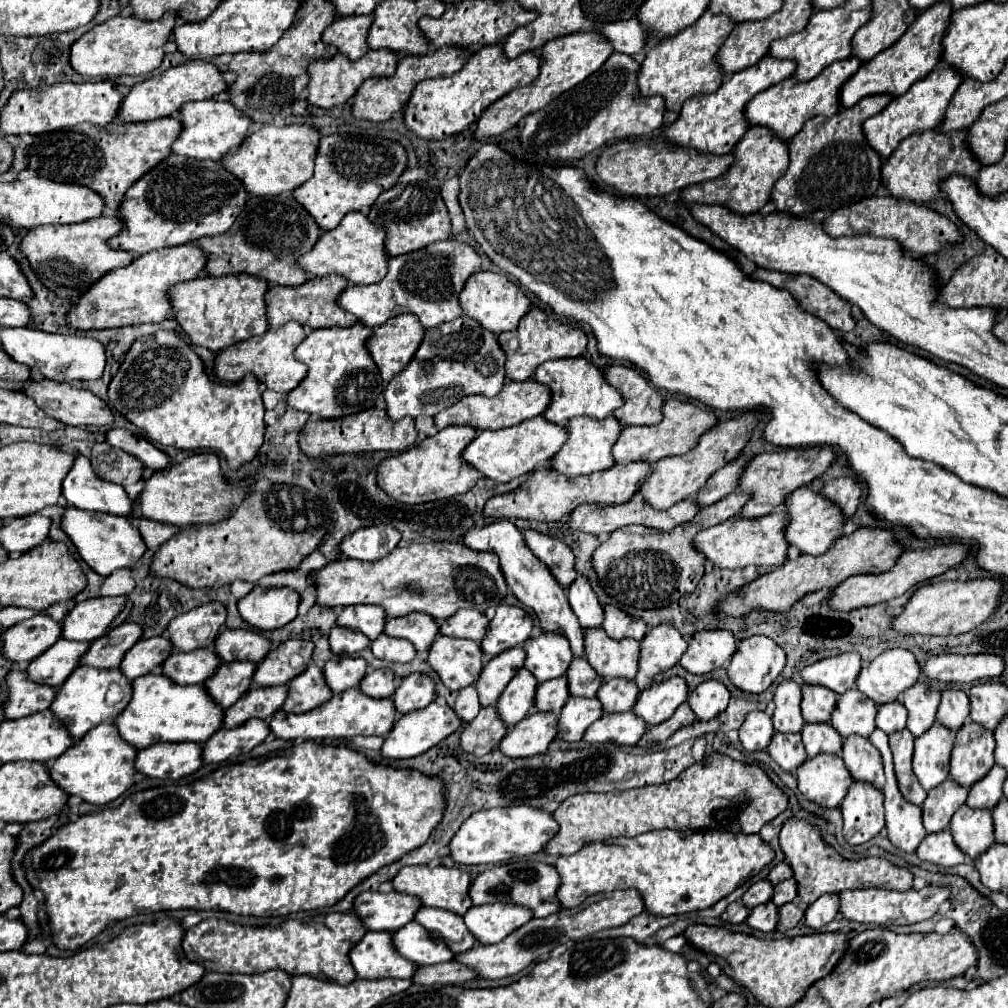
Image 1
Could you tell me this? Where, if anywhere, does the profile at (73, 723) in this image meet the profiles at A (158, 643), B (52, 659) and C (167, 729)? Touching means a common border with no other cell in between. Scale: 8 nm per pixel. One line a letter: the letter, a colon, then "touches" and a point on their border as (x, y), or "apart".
A: touches (124, 675)
B: touches (69, 675)
C: touches (128, 703)

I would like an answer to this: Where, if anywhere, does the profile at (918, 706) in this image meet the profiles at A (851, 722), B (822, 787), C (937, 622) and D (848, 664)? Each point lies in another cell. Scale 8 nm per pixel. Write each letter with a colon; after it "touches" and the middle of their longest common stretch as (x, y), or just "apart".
A: apart
B: apart
C: apart
D: apart

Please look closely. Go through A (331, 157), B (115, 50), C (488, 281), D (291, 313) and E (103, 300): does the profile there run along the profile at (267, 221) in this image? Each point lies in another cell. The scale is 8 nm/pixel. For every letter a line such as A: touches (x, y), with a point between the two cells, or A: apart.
A: touches (307, 211)
B: apart
C: apart
D: touches (291, 285)
E: touches (206, 254)

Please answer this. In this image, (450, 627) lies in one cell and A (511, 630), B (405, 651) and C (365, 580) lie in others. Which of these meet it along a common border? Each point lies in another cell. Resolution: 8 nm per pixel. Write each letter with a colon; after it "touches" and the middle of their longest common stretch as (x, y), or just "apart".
A: touches (486, 631)
B: apart
C: touches (460, 609)

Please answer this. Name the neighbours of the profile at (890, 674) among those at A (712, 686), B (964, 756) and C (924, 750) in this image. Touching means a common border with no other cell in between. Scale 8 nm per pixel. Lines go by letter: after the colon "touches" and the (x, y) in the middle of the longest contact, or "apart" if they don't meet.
A: apart
B: apart
C: apart

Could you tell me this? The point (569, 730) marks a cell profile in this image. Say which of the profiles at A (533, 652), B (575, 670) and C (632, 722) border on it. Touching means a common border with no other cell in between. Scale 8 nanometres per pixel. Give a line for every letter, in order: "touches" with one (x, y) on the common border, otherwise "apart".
A: apart
B: touches (583, 696)
C: touches (591, 724)

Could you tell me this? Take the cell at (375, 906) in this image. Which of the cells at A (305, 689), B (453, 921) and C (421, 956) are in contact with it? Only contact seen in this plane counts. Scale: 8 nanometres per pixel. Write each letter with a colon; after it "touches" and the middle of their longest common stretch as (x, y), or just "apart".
A: apart
B: touches (416, 912)
C: touches (404, 925)

